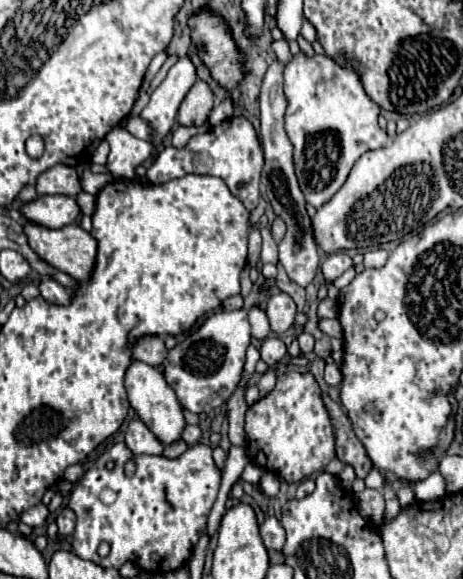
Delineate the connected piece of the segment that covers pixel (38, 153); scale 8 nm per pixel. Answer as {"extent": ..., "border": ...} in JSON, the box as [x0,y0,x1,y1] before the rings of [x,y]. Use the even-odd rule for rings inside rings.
{"extent":[26,134,44,158],"border":[[[37,134],[31,135],[26,141],[26,152],[31,158],[40,158],[44,152],[43,139]]]}

